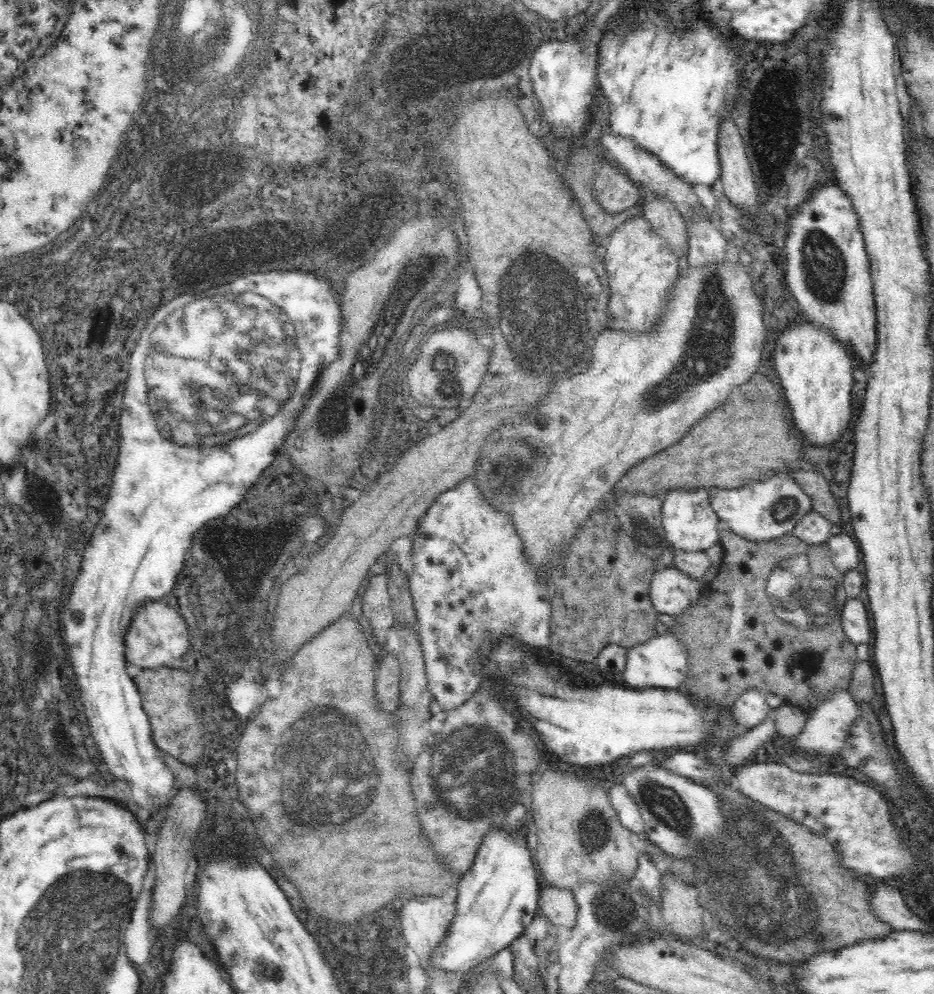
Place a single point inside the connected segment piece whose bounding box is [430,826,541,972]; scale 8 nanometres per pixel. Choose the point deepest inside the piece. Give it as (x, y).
(498, 897)

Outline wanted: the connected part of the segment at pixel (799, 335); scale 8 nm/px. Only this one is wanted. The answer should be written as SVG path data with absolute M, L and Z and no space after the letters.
M801 314L776 343L776 381L784 386L798 430L812 444L832 444L850 420L854 386L852 353L830 331L811 324Z

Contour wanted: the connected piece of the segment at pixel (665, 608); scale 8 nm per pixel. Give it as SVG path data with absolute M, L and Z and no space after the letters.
M675 567L658 569L650 584L652 604L658 613L681 615L690 605L697 603L704 583L688 577Z

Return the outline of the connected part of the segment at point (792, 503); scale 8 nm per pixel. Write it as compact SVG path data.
M776 474L752 482L750 486L709 490L710 505L731 532L750 541L772 541L789 533L813 510L810 497L788 474Z

